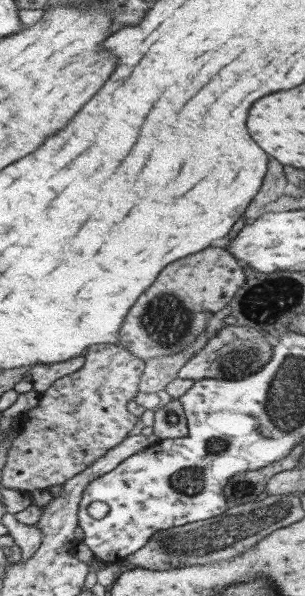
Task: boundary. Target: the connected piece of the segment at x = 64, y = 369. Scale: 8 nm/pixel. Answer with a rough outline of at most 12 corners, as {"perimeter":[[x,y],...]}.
{"perimeter":[[86,353],[61,363],[37,363],[30,370],[33,391],[42,394],[57,379],[75,373]]}

